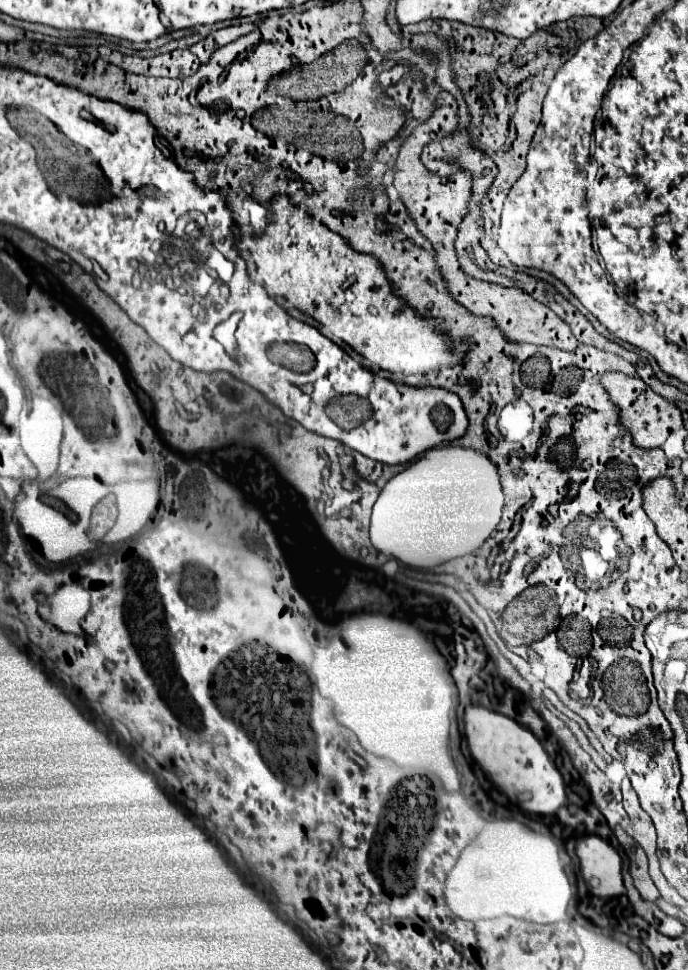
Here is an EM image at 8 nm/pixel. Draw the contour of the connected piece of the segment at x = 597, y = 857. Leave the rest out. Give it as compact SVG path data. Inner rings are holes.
M586 836L576 844L576 856L580 860L580 874L592 896L618 898L626 894L622 858L608 840Z

